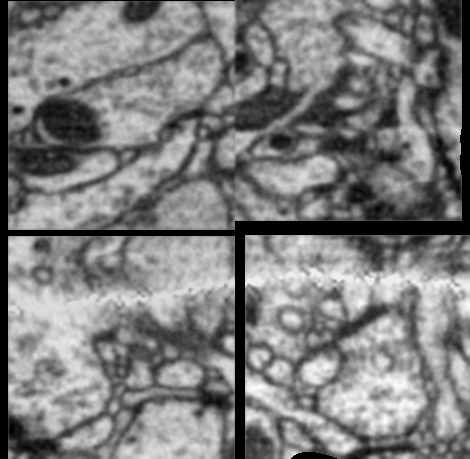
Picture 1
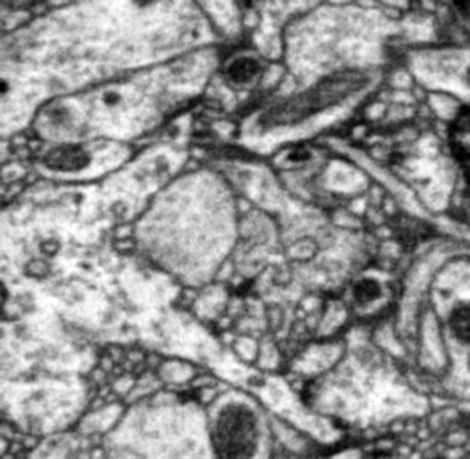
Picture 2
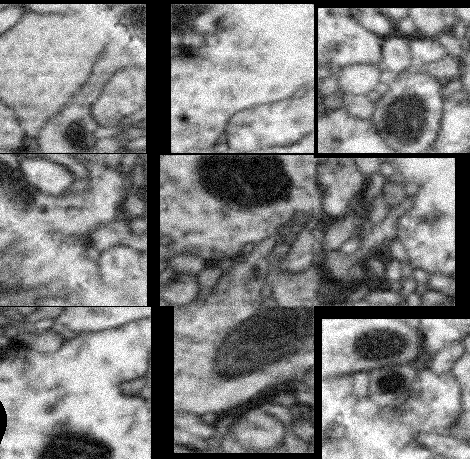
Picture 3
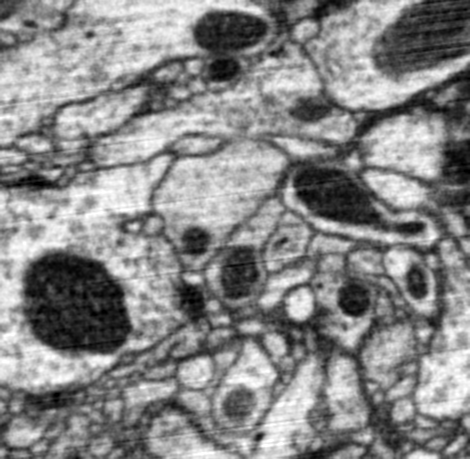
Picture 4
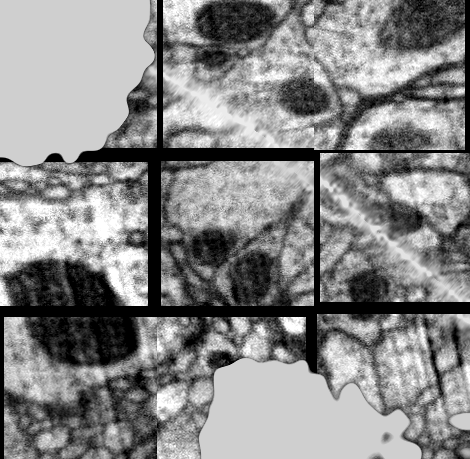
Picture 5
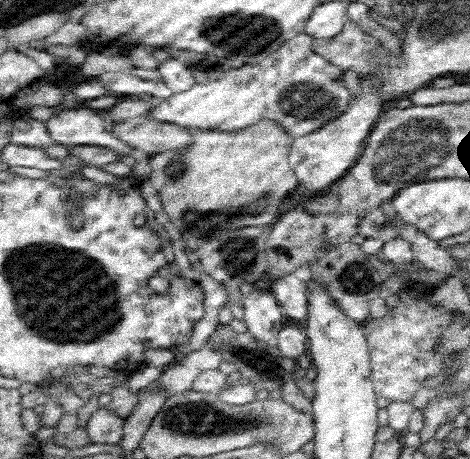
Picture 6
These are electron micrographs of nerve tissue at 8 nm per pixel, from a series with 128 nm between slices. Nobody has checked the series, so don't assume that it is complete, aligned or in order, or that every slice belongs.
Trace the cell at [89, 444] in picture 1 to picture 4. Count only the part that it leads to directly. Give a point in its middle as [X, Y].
[139, 396]

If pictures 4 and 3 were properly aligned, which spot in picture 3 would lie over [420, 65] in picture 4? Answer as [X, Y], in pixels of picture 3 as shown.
[274, 359]

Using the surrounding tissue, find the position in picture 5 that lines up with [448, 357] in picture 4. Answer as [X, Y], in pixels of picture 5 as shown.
[458, 370]

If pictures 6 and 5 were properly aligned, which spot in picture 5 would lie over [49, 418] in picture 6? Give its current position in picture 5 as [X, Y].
[60, 434]

